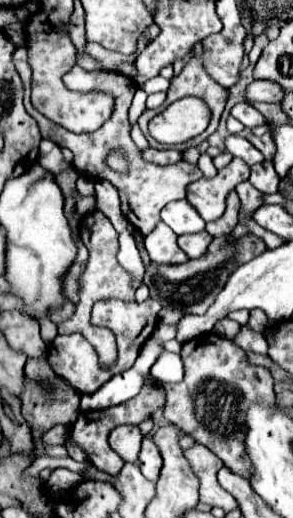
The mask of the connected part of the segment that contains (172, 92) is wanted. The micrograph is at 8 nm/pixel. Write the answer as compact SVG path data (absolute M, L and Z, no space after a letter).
M197 44L195 48L193 48L193 56L191 56L191 60L189 60L189 64L183 68L183 72L177 76L177 78L173 78L171 80L171 88L167 90L167 98L165 98L165 102L159 106L159 108L155 109L146 109L141 116L139 116L139 128L141 128L141 132L145 134L145 138L151 142L151 146L155 149L165 149L168 148L163 144L157 142L154 138L149 136L149 130L147 130L147 124L149 124L149 120L153 118L153 116L157 116L161 110L165 110L171 102L175 102L175 100L179 100L179 98L185 98L185 96L195 96L195 98L201 98L209 108L211 108L211 122L207 127L207 130L202 132L200 135L186 142L186 150L192 146L198 146L200 143L205 141L211 132L219 126L219 118L221 118L221 112L223 112L223 108L225 108L225 102L227 102L227 90L223 88L223 86L219 86L207 72L205 72L205 68L203 68L203 64L201 64L201 44Z

